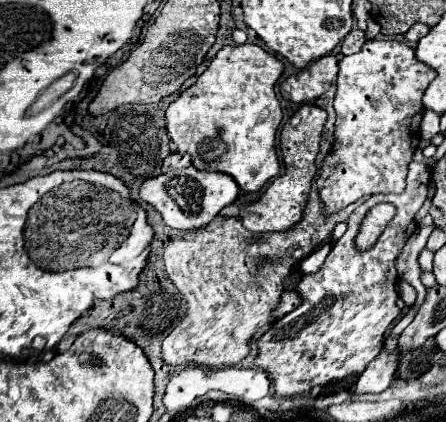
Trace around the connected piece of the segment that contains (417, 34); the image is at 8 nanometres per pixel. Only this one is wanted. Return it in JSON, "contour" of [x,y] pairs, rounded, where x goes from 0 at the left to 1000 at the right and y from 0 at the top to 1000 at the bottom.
{"contour":[[[928,57],[906,85],[915,90],[915,95],[924,95],[924,100],[937,100],[946,85],[955,85],[964,76],[964,62],[955,62],[955,57]]]}

